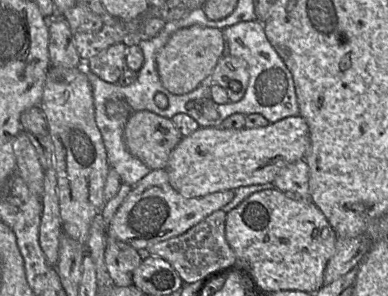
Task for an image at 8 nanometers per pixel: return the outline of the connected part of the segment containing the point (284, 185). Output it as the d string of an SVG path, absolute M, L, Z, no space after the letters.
M300 159L282 167L273 184L282 192L297 195L303 200L310 200L309 176L308 164L305 159Z

